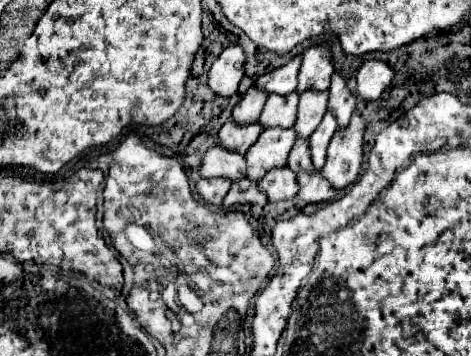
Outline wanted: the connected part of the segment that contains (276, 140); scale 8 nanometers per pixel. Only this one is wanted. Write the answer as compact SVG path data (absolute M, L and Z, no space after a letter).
M280 127L264 129L258 141L246 153L248 163L246 177L260 181L268 171L284 167L294 141L296 141L294 129L280 129Z

